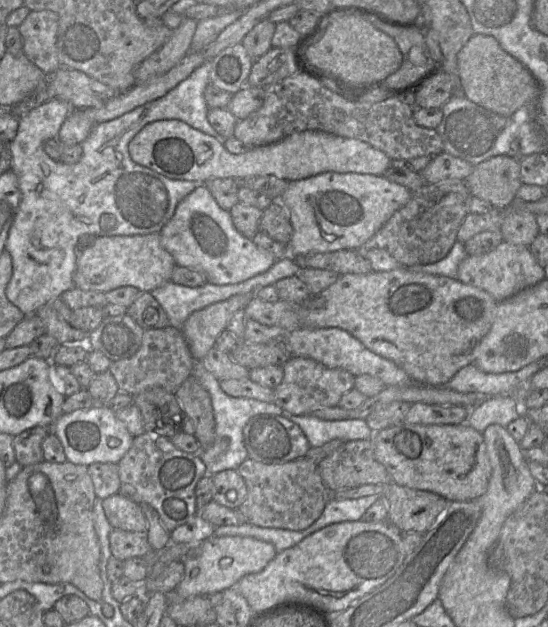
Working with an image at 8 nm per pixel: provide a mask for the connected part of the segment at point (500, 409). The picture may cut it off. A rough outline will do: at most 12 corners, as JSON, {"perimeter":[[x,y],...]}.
{"perimeter":[[513,396],[486,397],[466,423],[482,434],[506,428],[524,410]]}

